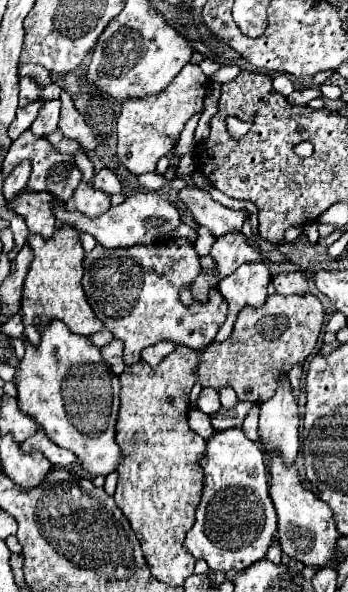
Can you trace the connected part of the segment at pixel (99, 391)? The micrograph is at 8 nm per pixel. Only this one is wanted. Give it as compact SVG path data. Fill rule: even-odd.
M50 321L40 327L40 345L34 347L30 341L24 341L26 353L16 369L16 391L18 391L18 407L24 415L32 417L38 425L44 427L50 441L56 445L74 451L78 455L80 465L92 477L108 475L122 461L120 447L114 441L116 435L116 419L118 419L118 403L120 403L120 383L118 377L106 365L98 347L90 343L88 337L72 333L62 321Z

